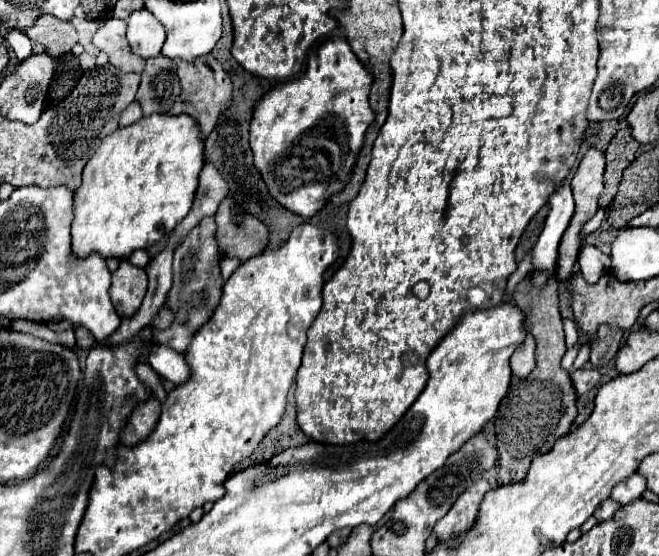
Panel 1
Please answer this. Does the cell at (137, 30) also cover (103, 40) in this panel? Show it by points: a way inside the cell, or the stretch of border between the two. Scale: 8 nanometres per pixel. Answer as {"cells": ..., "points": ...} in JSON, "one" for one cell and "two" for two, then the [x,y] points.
{"cells":"two","points":[[125,20],[127,23],[126,39],[132,53],[146,60]]}

